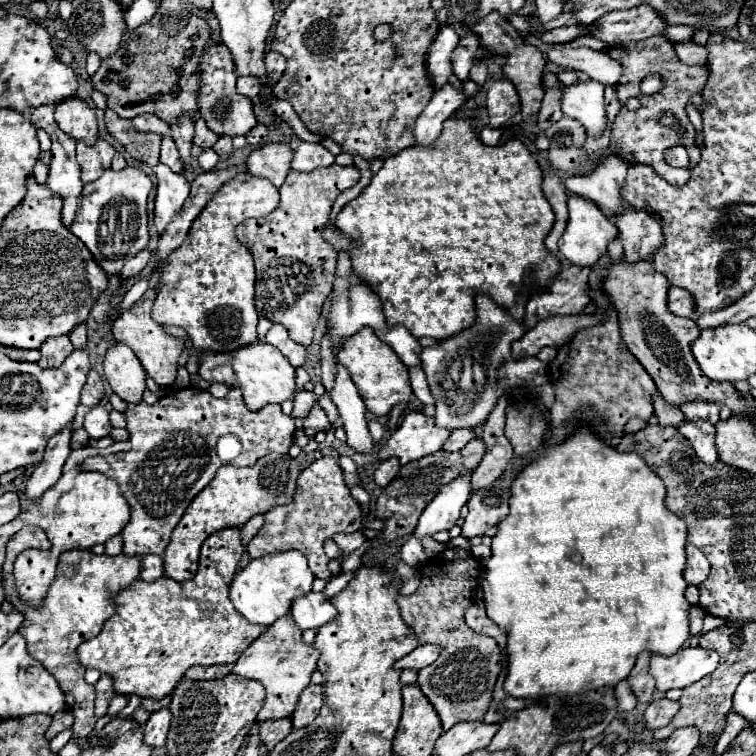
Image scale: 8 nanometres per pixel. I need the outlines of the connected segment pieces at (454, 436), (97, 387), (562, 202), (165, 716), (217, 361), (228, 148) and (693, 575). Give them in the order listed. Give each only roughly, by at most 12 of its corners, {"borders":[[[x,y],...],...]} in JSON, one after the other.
{"borders":[[[454,430],[444,442],[446,452],[462,450],[474,430]],[[88,372],[80,404],[92,408],[104,398],[102,376]],[[546,172],[544,198],[554,210],[554,226],[544,240],[558,256],[558,240],[568,222],[568,194],[556,172]],[[170,710],[152,712],[144,726],[148,746],[164,746]],[[270,344],[206,352],[198,372],[244,392],[256,412],[296,396],[294,366]],[[220,136],[214,150],[222,158],[232,154],[232,138]],[[686,544],[684,580],[702,584],[710,564],[692,544]]]}

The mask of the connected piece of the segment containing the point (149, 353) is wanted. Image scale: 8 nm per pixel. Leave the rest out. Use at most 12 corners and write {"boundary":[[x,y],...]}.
{"boundary":[[156,290],[112,322],[116,342],[134,350],[160,386],[176,380],[184,338],[150,316]]}

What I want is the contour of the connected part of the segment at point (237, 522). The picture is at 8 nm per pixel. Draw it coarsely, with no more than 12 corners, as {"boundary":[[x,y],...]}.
{"boundary":[[270,452],[222,466],[192,500],[164,572],[192,580],[202,542],[292,502],[300,466]]}

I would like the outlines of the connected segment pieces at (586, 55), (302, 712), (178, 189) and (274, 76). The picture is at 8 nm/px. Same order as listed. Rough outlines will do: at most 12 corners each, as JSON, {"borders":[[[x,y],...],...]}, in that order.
{"borders":[[[556,44],[546,58],[558,66],[586,72],[614,86],[622,66],[584,46]],[[310,684],[292,714],[294,728],[308,726],[324,704],[322,686]],[[156,164],[158,200],[154,224],[162,234],[180,212],[190,182]],[[268,52],[264,62],[268,80],[278,82],[286,60],[278,52]]]}

